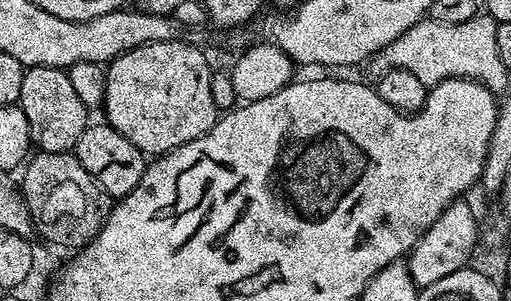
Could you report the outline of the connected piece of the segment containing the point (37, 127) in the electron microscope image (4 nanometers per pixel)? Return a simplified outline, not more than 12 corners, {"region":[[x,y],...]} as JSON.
{"region":[[61,67],[25,68],[16,105],[38,151],[73,152],[88,109]]}

